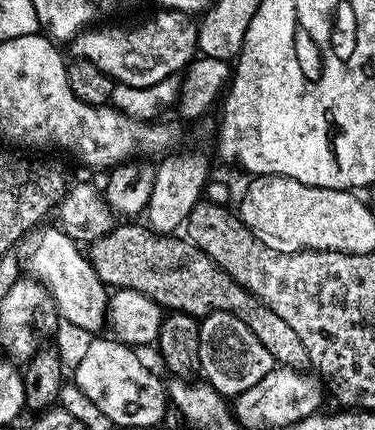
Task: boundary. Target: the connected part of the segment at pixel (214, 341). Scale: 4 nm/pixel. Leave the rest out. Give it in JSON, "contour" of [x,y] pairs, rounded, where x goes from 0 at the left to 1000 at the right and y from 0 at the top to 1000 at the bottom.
{"contour":[[[573,723],[563,733],[539,735],[533,760],[531,860],[539,879],[597,923],[635,923],[653,905],[685,895],[707,867],[736,851],[733,833],[675,784],[675,765],[643,747],[643,737],[621,737],[621,728]]]}

